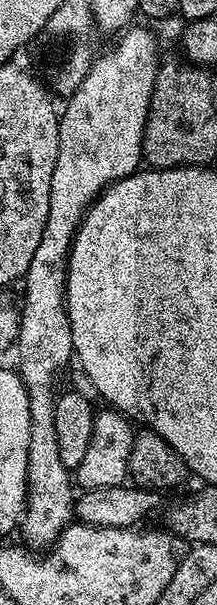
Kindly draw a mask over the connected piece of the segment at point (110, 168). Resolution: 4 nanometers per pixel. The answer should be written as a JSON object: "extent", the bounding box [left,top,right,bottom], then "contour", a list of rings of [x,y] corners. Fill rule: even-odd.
{"extent":[16,25,160,549],"contour":[[[131,25],[117,36],[111,51],[103,50],[90,66],[90,72],[80,81],[80,89],[65,100],[66,108],[61,108],[58,116],[58,152],[56,169],[52,169],[52,189],[48,193],[48,221],[44,221],[44,233],[32,265],[28,265],[24,276],[26,300],[20,303],[18,316],[18,363],[16,370],[28,393],[28,469],[26,470],[26,509],[20,520],[21,542],[30,549],[49,548],[60,537],[60,533],[75,518],[74,501],[76,487],[72,482],[71,468],[62,464],[62,447],[56,433],[56,390],[58,374],[72,363],[74,346],[72,329],[66,308],[66,266],[70,260],[70,246],[74,244],[74,234],[86,216],[86,210],[94,204],[106,188],[127,179],[143,166],[142,138],[146,128],[146,118],[152,99],[152,89],[160,54],[154,35],[146,27]]]}

